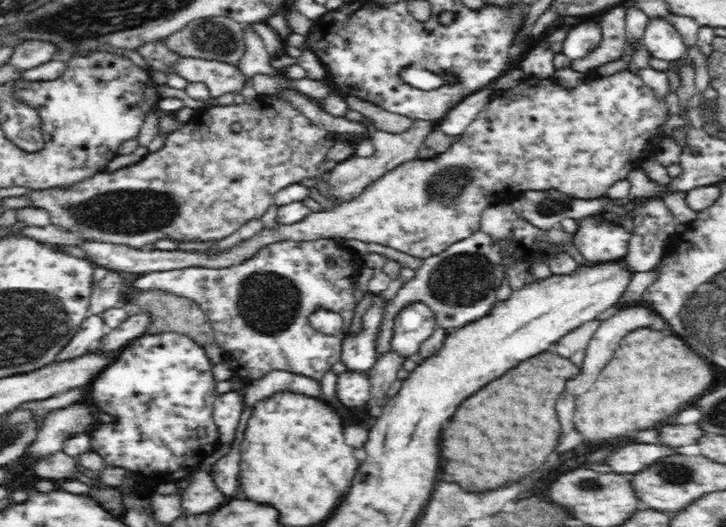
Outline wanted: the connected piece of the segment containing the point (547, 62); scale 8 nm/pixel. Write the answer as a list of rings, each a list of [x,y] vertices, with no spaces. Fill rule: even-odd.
[[[542,37],[536,46],[523,54],[518,62],[518,68],[522,69],[525,75],[552,79],[554,71],[557,70],[554,67],[556,53],[549,38]]]

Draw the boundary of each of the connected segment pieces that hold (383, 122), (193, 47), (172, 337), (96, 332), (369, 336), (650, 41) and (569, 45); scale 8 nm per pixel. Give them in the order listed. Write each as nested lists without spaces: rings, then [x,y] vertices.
[[[355,96],[344,98],[348,109],[361,113],[371,120],[377,130],[387,133],[400,134],[408,128],[412,128],[412,119],[383,110],[376,105]]]
[[[213,16],[192,20],[188,26],[178,30],[176,34],[168,36],[164,41],[168,49],[178,53],[179,58],[192,57],[204,60],[225,62],[237,66],[237,62],[242,58],[246,50],[244,43],[244,28],[226,16]]]
[[[146,334],[117,354],[116,360],[90,382],[84,397],[85,400],[97,403],[102,412],[116,417],[114,422],[103,424],[96,432],[89,434],[94,451],[102,456],[108,466],[138,473],[151,491],[158,483],[185,479],[189,472],[218,448],[206,446],[218,444],[218,430],[212,422],[212,404],[218,393],[217,382],[212,376],[213,365],[204,347],[184,334]]]
[[[90,315],[74,334],[74,338],[57,354],[56,361],[67,361],[84,356],[90,352],[94,345],[106,333],[104,319],[100,315]]]
[[[373,296],[370,306],[362,316],[360,332],[353,336],[347,336],[341,341],[341,361],[351,373],[369,371],[377,360],[376,337],[383,312],[387,307],[388,300]]]
[[[662,16],[650,19],[643,39],[649,53],[654,58],[672,62],[686,56],[686,45],[674,25]]]
[[[579,24],[568,31],[568,36],[562,41],[561,53],[578,61],[596,50],[602,40],[601,24]]]

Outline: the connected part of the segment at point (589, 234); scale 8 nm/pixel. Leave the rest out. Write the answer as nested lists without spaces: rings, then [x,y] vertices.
[[[586,216],[578,223],[573,244],[586,260],[594,265],[613,264],[622,261],[628,252],[631,233],[622,225],[600,220],[602,216]]]

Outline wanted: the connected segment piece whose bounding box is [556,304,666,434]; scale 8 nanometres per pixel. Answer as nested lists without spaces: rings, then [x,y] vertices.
[[[634,304],[634,308],[624,308],[624,310],[617,312],[616,316],[613,315],[607,320],[600,322],[600,326],[597,327],[598,330],[594,332],[594,336],[592,336],[592,340],[590,340],[590,344],[588,344],[588,348],[586,348],[586,358],[584,358],[584,362],[582,362],[582,372],[580,372],[580,376],[566,382],[566,388],[564,392],[562,392],[562,400],[556,404],[556,412],[561,424],[562,434],[568,434],[568,432],[574,430],[572,418],[575,411],[574,401],[576,396],[578,396],[578,394],[584,394],[586,390],[590,390],[590,386],[596,382],[600,370],[602,370],[602,368],[606,366],[606,362],[614,356],[614,350],[618,348],[620,340],[622,340],[628,332],[632,332],[632,330],[636,330],[636,328],[652,328],[652,330],[664,330],[664,328],[666,328],[666,322],[662,322],[662,317],[652,314],[650,310],[646,310],[645,306],[642,306],[642,308],[640,308],[640,306],[640,304]]]

